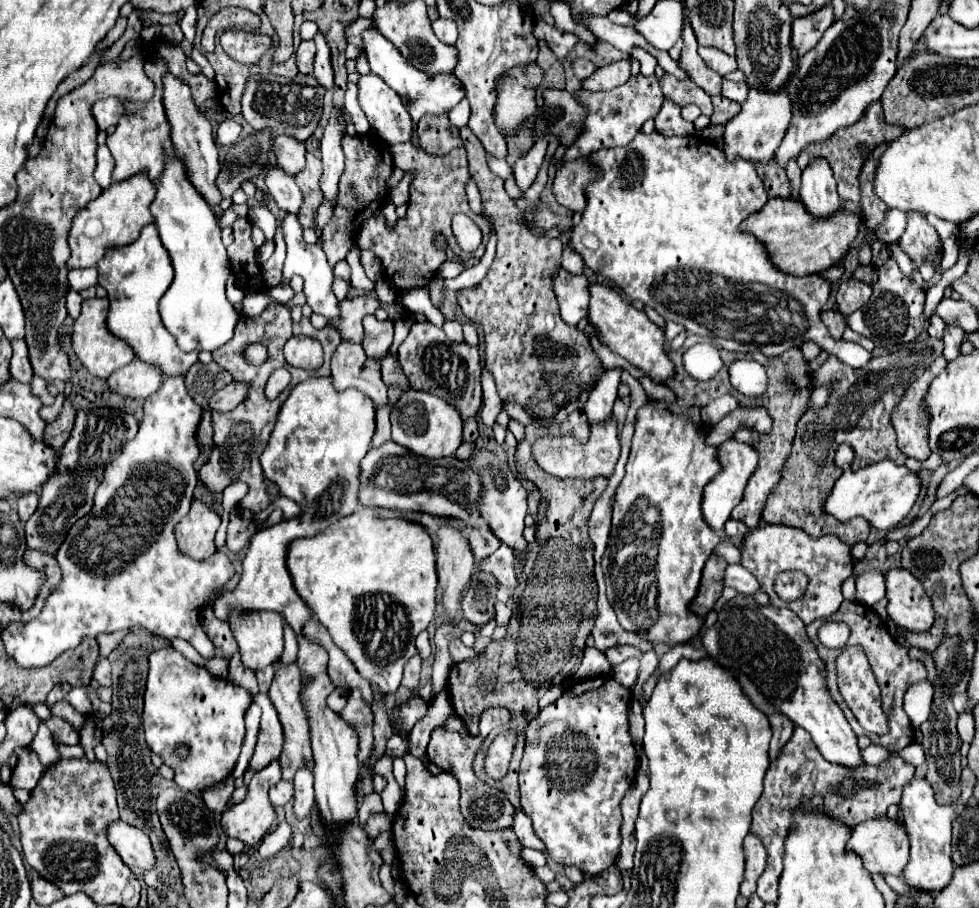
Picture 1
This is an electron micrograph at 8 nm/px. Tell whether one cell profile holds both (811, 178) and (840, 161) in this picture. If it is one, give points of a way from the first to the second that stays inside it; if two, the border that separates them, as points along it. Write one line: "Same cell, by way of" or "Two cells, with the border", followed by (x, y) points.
Two cells, with the border (802, 169), (806, 168), (808, 160), (811, 157), (815, 157), (815, 155), (828, 159), (837, 182), (837, 193), (840, 195), (842, 202)

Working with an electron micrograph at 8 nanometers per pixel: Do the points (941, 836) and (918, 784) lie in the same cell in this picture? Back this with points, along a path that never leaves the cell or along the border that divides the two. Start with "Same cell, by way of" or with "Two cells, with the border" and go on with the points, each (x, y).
Same cell, by way of (920, 804)

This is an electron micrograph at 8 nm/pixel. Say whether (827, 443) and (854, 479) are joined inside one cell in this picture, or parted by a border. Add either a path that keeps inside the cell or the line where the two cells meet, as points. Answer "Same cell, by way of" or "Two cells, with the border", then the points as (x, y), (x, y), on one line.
Two cells, with the border (851, 469), (865, 468), (870, 466), (870, 464), (887, 459), (893, 460), (896, 464), (904, 465)

